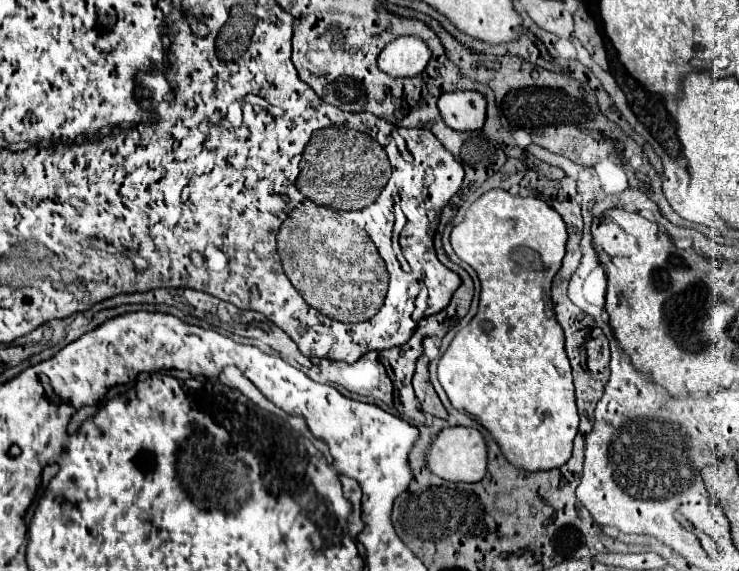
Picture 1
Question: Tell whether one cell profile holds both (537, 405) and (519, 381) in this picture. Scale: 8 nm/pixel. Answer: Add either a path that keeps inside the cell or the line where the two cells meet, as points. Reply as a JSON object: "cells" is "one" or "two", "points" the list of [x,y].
{"cells":"one","points":[[523,395]]}

